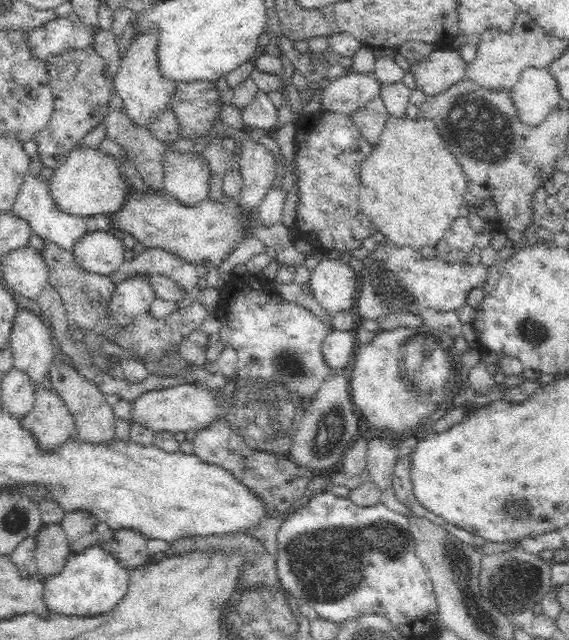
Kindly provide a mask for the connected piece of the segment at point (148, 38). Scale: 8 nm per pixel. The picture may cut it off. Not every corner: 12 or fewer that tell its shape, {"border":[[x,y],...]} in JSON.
{"border":[[158,26],[140,30],[120,61],[114,89],[145,129],[171,106],[160,75]]}

